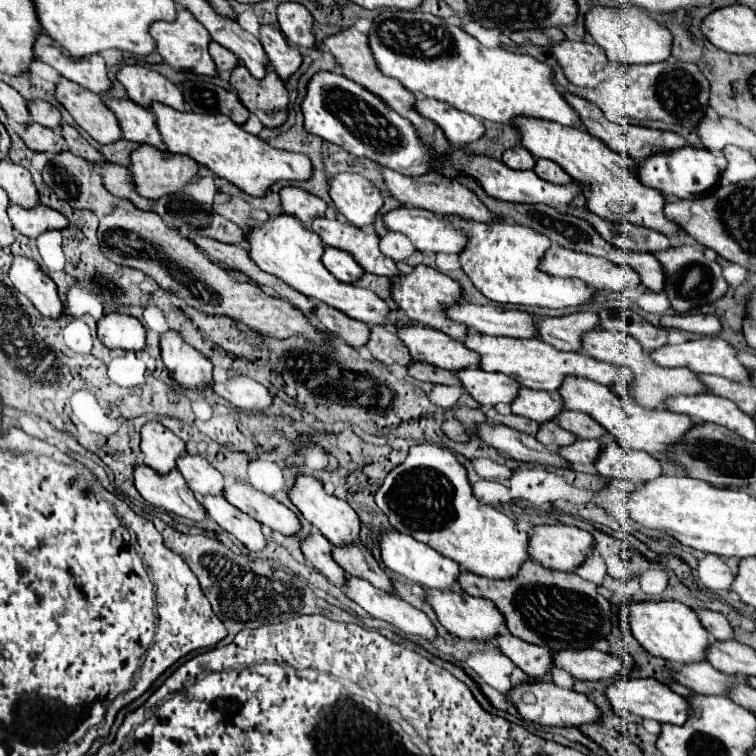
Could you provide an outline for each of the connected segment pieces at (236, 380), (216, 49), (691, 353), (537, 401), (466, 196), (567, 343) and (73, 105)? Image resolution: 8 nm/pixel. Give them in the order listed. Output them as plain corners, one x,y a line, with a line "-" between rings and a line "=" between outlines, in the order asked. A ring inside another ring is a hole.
233,375
223,383
213,381
211,389
219,397
227,399
231,405
245,409
245,411
259,411
259,409
265,409
267,405
271,405
269,391
261,383
257,383
245,375
=
211,43
209,45
209,53
211,53
211,59
215,61
219,73
231,73
237,65
239,65
239,59
225,47
221,47
219,43
=
703,337
681,345
665,345
663,349
651,351
651,359
663,367
687,367
695,373
713,373
713,375
721,375
731,381
743,381
743,383
749,381
749,371
739,363
735,347
721,337
=
521,389
519,397
511,405
511,411
537,423
553,421
563,411
563,397
559,393
535,393
531,389
=
383,167
383,177
385,177
385,183
387,183
389,193
397,201
401,201
403,205
407,205
407,207
421,207
421,209
427,209
427,211
431,211
435,215
457,215
459,219
477,221
477,223
501,221
501,217
495,215
495,213
491,213
479,201
479,197
471,189
467,189
459,181
451,181
451,179
439,177
439,173
427,173
423,177
405,177
401,173
395,173
395,171
=
573,313
555,319
535,319
539,321
539,339
561,351
583,353
583,335
601,329
597,313
=
61,79
57,83
57,101
71,113
79,127
83,127
97,143
109,145
121,139
121,127
103,97
83,89
77,83

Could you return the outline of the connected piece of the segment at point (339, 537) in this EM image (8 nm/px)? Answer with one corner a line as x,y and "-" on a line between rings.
297,475
295,483
289,491
289,499
301,511
301,515
329,539
329,543
343,545
343,543
357,543
359,541
361,521
359,521
357,513
351,509
351,505
347,501
343,501
335,495
327,495
321,481
317,481
315,477

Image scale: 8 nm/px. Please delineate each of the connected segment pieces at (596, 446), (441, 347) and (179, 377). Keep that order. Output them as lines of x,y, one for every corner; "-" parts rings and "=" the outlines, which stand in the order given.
577,439
573,445
567,445
563,449
559,449
559,455
565,457
567,461
571,461
573,465
577,463
595,463
599,459
599,453
603,449
603,443
599,439
=
411,323
399,329
401,341
409,347
409,353
415,361
425,365
435,365
447,371
461,371
467,367
479,367
481,357
475,351
467,351
461,341
447,337
431,327
=
179,331
163,333
159,345
161,357
177,383
189,389
211,383
211,361
195,347
187,345

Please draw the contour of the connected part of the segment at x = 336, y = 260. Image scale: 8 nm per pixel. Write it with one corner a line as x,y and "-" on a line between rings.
325,247
323,253
323,265
343,283
355,283
359,277
363,277
363,269
359,263
345,251
339,251
335,247

